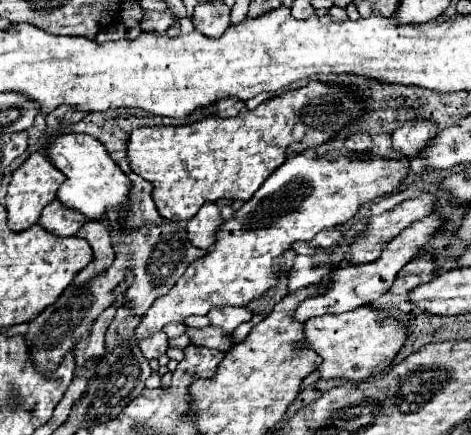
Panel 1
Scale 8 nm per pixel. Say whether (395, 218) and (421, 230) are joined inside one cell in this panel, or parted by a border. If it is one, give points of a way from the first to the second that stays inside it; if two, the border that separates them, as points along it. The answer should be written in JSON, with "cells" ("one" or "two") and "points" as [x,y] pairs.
{"cells":"two","points":[[365,264],[380,258],[382,249],[389,240],[396,238],[405,228],[414,224],[417,220],[422,220],[425,216],[433,213]]}

